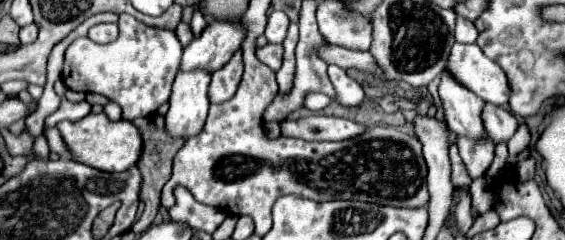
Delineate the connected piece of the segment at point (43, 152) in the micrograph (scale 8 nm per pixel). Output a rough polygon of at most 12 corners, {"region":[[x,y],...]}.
{"region":[[44,136],[34,140],[32,158],[48,158],[50,150]]}

